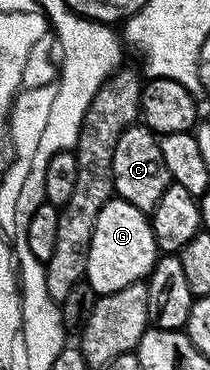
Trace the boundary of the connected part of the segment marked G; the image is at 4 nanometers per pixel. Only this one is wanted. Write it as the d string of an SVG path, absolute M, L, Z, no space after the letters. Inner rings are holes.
M112 197L96 217L96 229L88 249L85 282L90 283L95 296L116 293L133 283L143 282L149 276L160 252L150 228L147 212L136 209L128 201Z

